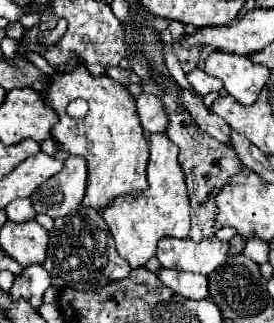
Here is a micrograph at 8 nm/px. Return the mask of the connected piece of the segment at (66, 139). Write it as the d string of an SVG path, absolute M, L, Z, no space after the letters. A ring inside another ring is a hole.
M78 65L72 73L64 71L52 77L44 97L46 103L60 115L60 121L52 129L52 139L56 141L58 149L86 159L88 183L82 207L102 211L116 197L138 195L138 191L146 189L148 141L134 109L134 97L124 85L112 81L108 75L92 77L90 73L86 73L84 65ZM76 97L82 97L90 103L84 119L72 119L70 115L66 115L66 105Z

